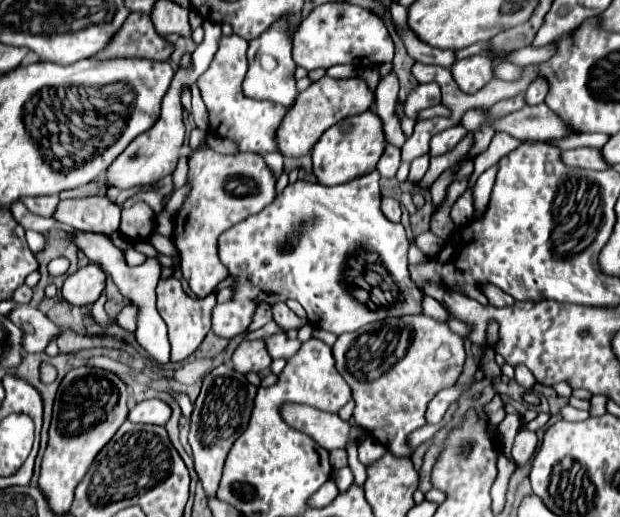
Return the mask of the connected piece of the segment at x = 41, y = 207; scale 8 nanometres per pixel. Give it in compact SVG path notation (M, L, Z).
M48 195L48 197L22 197L20 199L28 211L42 215L42 217L52 217L60 197L58 195Z

